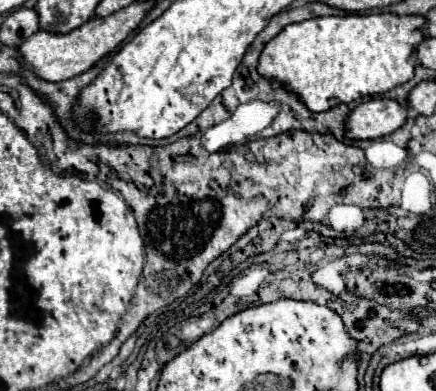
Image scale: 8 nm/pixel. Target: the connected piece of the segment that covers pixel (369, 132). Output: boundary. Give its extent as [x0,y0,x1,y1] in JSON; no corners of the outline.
[346,98,406,140]

